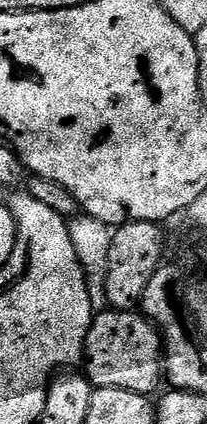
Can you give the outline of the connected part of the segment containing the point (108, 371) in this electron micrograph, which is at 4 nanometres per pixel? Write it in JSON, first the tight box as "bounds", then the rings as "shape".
{"bounds":[84,308,164,394],"shape":[[[107,308],[99,312],[90,324],[86,336],[85,365],[84,376],[97,388],[120,387],[124,391],[157,394],[158,384],[161,386],[164,381],[162,335],[154,322],[141,312]]]}

